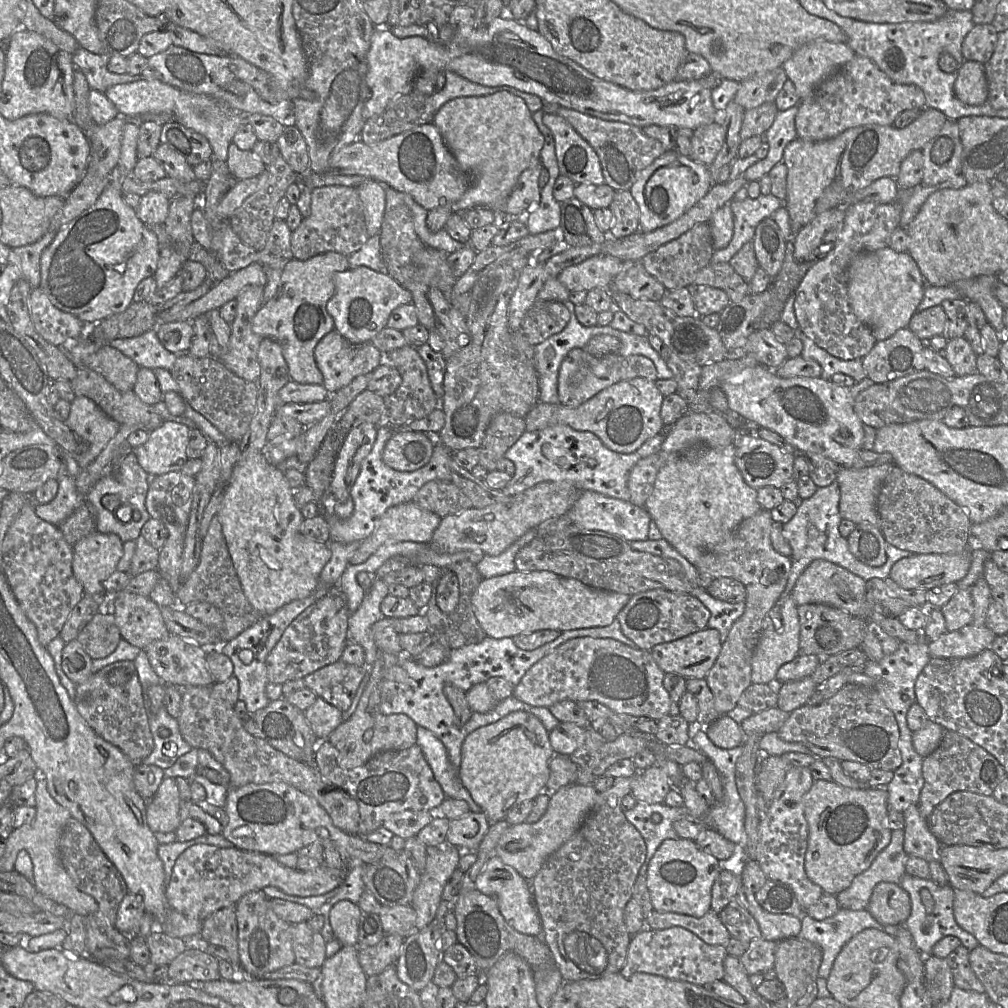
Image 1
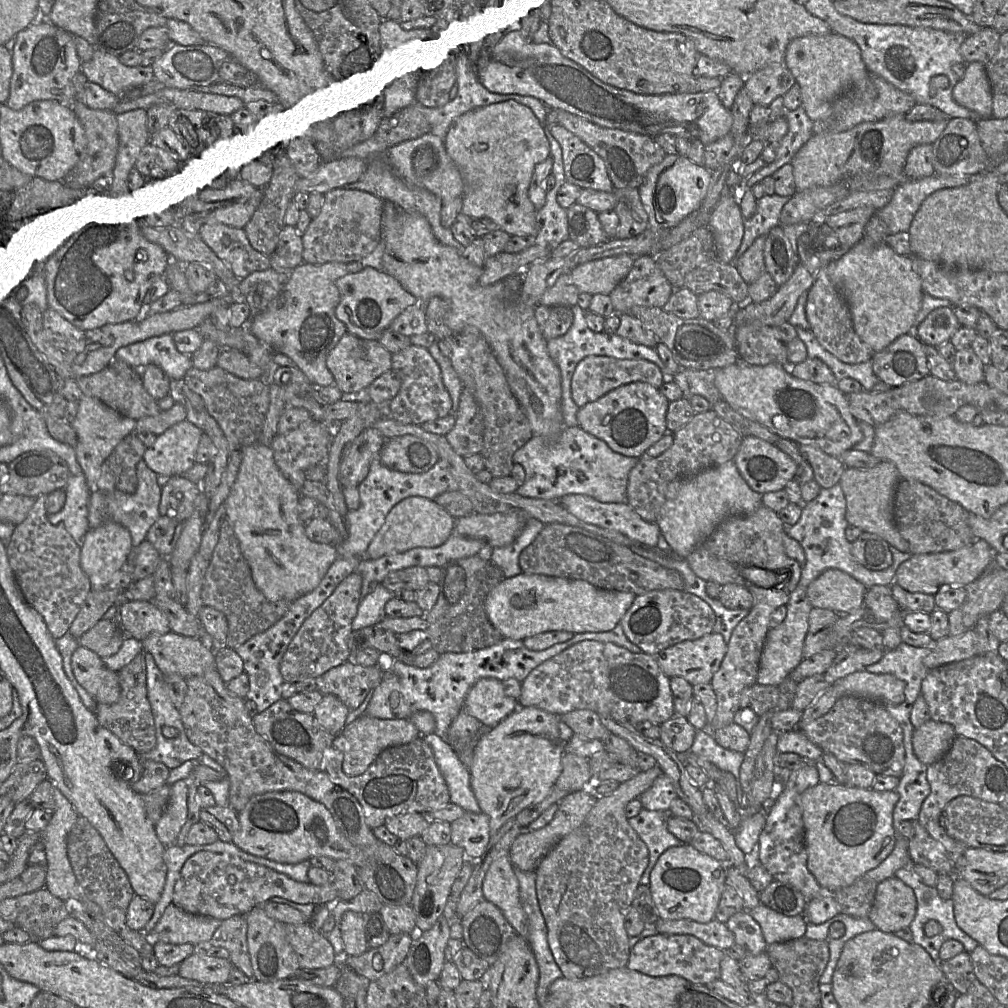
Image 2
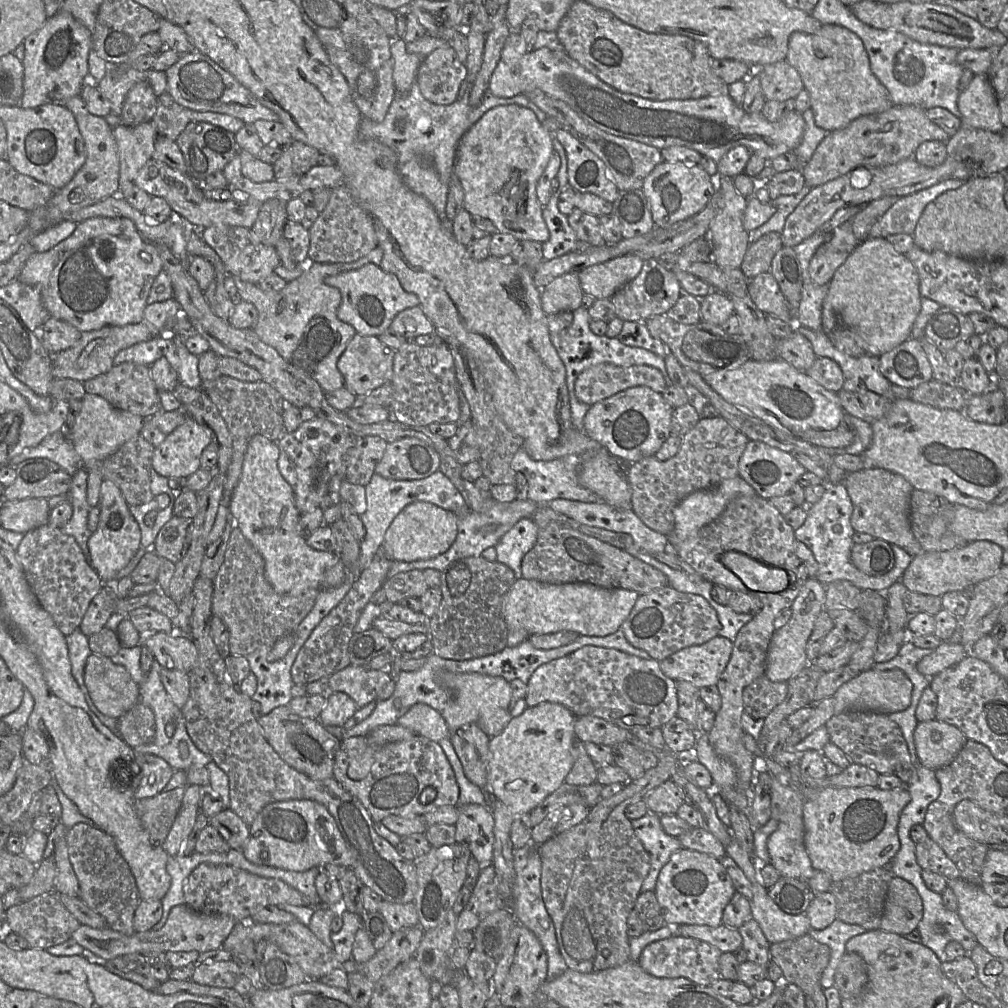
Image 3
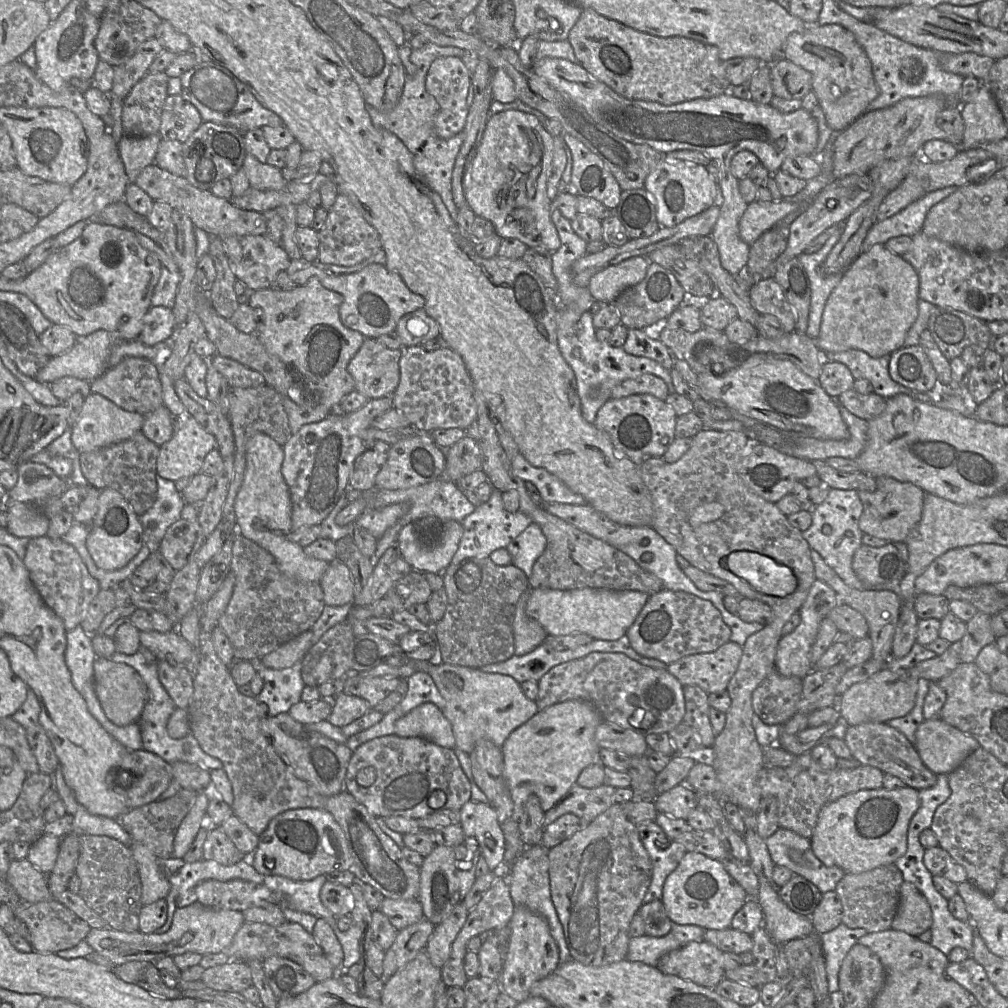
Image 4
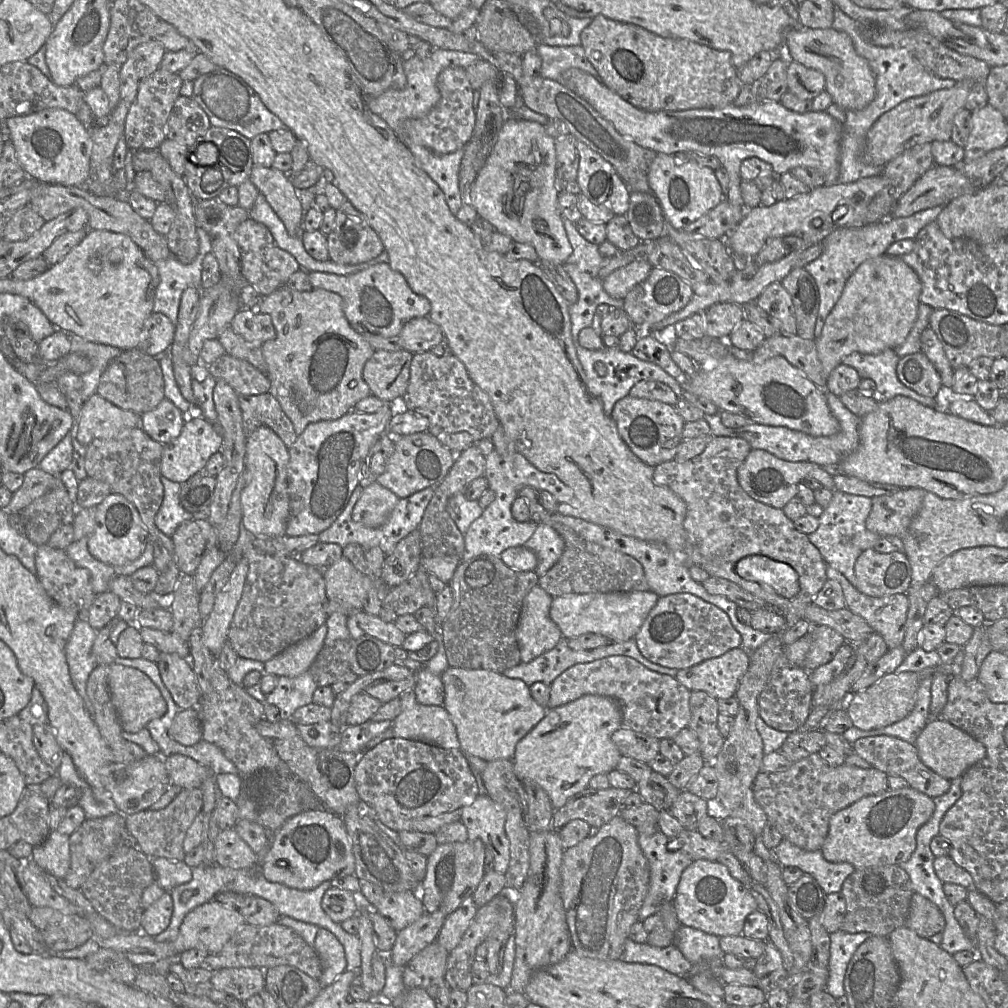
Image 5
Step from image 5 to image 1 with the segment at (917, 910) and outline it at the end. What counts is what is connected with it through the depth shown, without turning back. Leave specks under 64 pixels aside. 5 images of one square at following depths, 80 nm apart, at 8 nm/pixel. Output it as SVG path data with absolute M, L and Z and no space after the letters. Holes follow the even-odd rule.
M880 882L873 889L867 911L882 928L902 925L911 914L910 896L899 884Z

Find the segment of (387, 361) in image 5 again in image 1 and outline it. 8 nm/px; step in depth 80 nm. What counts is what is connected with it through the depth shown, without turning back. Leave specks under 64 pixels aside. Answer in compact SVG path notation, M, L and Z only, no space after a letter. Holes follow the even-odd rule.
M336 330L326 334L318 342L314 349L314 357L317 367L323 375L323 386L330 394L345 387L354 378L372 373L385 360L385 355L371 341L354 344Z

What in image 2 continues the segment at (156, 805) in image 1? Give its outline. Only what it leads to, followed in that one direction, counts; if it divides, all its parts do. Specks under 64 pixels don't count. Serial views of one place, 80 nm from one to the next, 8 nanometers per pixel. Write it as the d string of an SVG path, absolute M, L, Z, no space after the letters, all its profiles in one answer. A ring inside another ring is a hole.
M184 780L170 786L170 799L161 818L154 824L160 841L166 846L177 843L178 835L188 816L187 797L189 786Z

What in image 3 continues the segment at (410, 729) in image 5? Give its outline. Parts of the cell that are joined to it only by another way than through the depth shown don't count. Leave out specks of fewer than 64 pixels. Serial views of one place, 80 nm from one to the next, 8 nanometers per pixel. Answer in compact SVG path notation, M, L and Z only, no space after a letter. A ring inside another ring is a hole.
M423 703L413 705L397 723L433 742L449 738L450 729L442 714Z

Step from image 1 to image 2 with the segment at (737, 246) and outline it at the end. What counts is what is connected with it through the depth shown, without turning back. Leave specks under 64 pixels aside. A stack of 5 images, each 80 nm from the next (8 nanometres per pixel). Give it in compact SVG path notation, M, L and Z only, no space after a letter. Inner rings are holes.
M777 194L764 195L757 200L755 214L744 219L744 236L737 252L737 257L742 255L756 238L767 235L769 231L780 225L780 215L789 197Z

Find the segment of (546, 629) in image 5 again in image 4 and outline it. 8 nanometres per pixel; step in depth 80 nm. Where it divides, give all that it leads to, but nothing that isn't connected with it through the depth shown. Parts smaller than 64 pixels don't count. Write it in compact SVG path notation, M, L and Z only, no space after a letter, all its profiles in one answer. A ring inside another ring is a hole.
M525 595L519 600L513 621L515 654L522 656L544 644L548 633L535 619L525 611Z

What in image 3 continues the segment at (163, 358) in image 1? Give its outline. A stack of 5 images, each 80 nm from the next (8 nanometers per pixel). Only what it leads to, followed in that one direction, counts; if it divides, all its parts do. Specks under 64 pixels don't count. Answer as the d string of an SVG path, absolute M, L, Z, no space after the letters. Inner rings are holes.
M177 335L156 336L120 350L114 357L113 363L119 365L132 362L151 366L156 360L165 357L176 371L180 383L190 388L201 389L199 357L187 350L184 340L185 338L179 338Z

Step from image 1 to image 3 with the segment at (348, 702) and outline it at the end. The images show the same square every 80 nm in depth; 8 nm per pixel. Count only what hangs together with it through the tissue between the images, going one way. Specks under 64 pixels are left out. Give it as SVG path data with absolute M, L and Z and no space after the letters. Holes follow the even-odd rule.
M349 665L327 678L329 690L350 696L358 708L375 701L393 677L386 670Z

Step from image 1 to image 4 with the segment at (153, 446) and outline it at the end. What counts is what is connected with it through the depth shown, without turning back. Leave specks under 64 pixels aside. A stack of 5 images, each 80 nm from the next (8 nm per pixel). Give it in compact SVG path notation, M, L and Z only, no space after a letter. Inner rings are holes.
M193 417L177 420L174 434L160 446L157 458L157 474L173 482L201 473L206 455L217 449L215 437Z

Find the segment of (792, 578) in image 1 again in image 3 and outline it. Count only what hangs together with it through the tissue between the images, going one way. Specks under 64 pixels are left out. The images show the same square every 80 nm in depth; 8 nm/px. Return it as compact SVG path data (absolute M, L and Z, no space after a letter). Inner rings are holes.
M844 483L826 485L822 498L812 505L807 505L806 509L807 518L804 524L795 530L795 538L804 543L812 551L818 563L815 579L820 583L827 585L833 581L846 580L859 589L875 590L883 593L895 582L901 580L904 571L914 556L911 556L895 544L891 544L895 555L895 565L888 573L881 576L871 576L863 573L853 565L851 551L854 546L852 536L855 530L850 522L853 505Z

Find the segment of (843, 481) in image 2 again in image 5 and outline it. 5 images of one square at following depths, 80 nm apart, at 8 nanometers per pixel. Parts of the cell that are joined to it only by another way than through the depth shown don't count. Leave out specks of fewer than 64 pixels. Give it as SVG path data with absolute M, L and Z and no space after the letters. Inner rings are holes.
M910 487L901 488L894 494L872 497L866 529L879 536L902 539L922 507L925 492L921 488Z

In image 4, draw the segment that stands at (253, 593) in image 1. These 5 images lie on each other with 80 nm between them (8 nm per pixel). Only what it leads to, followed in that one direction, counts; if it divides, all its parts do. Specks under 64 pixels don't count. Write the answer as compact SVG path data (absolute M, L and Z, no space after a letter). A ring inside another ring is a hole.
M256 433L249 439L245 474L234 505L237 530L268 551L286 576L300 582L320 582L330 563L307 556L304 548L291 540L292 502L281 471L283 460L282 446L270 436Z

